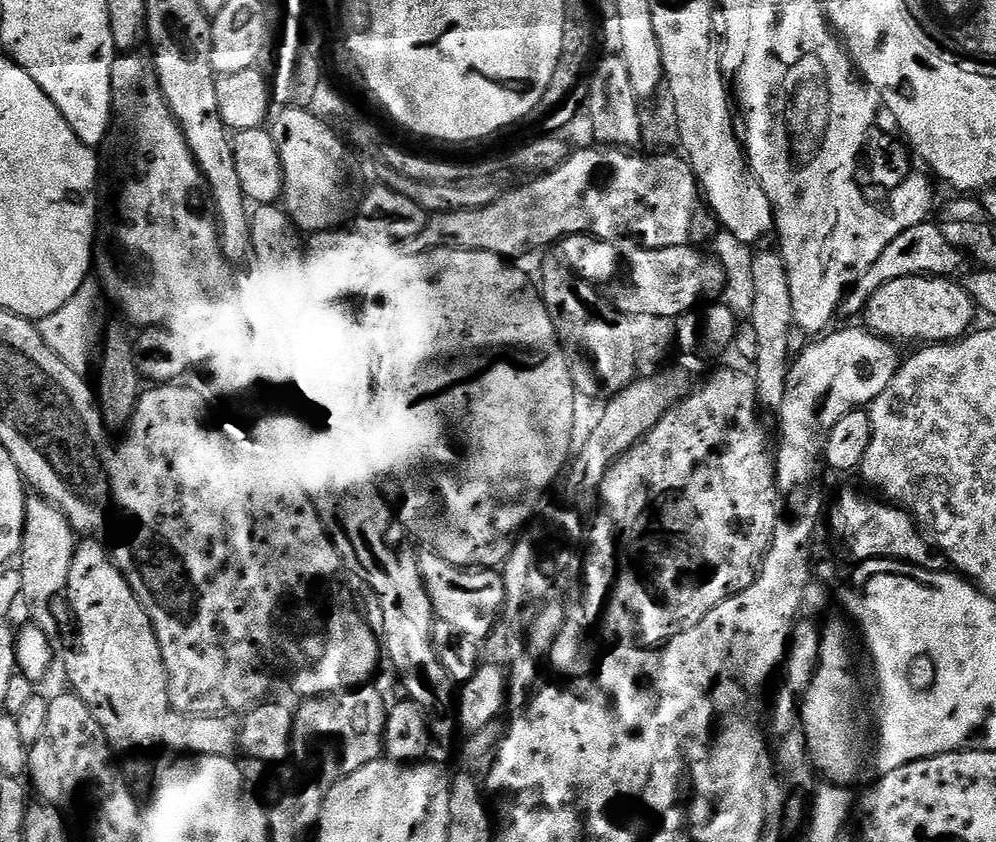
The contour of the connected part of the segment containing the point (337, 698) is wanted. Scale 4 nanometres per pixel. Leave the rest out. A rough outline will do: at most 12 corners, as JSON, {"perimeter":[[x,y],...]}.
{"perimeter":[[372,686],[305,699],[291,751],[331,778],[381,759],[389,705]]}

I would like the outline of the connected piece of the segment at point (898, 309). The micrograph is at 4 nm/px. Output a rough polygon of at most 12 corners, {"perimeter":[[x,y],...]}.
{"perimeter":[[898,278],[864,311],[869,332],[924,346],[973,327],[967,287]]}

